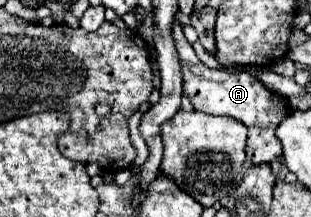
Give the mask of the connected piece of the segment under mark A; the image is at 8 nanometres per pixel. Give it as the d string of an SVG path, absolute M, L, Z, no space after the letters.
M178 20L174 24L172 32L174 32L172 36L176 42L178 56L180 56L182 72L184 72L184 94L192 100L194 108L200 112L206 112L206 114L232 116L232 118L240 120L242 124L246 124L246 128L248 128L248 158L254 164L272 162L274 158L282 156L280 142L276 140L276 128L278 128L282 116L286 116L290 112L288 102L282 96L270 92L266 86L262 86L252 74L234 72L236 66L230 66L230 70L210 70L208 66L204 66L198 60L198 56L194 54L194 48L184 38Z

